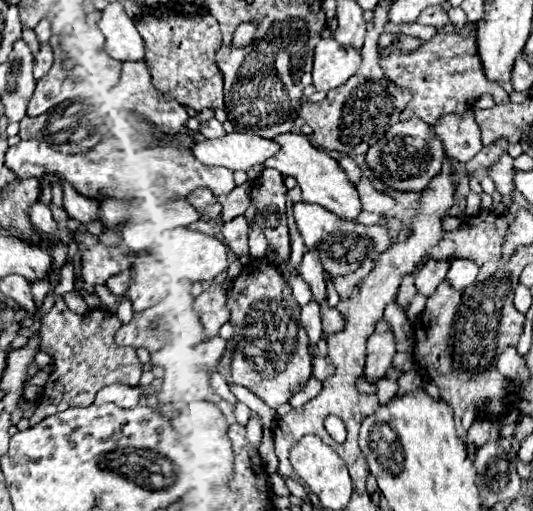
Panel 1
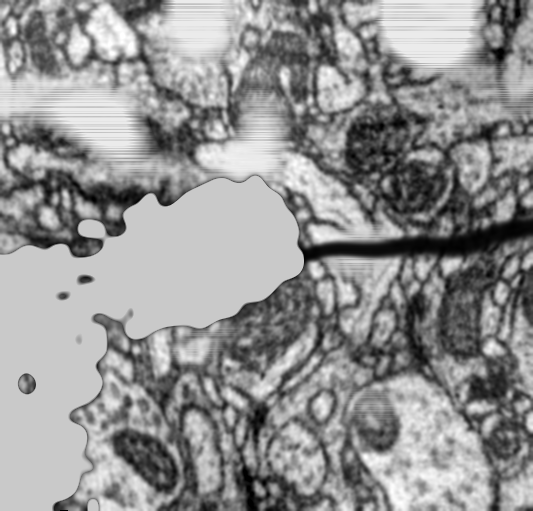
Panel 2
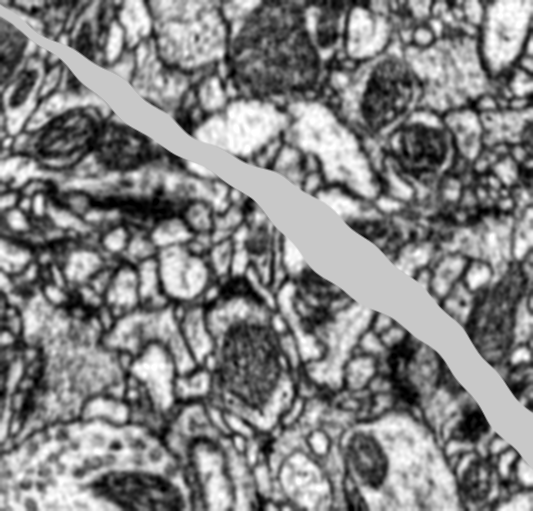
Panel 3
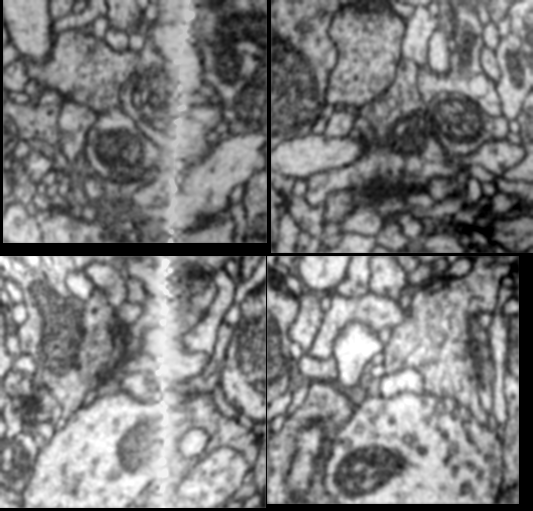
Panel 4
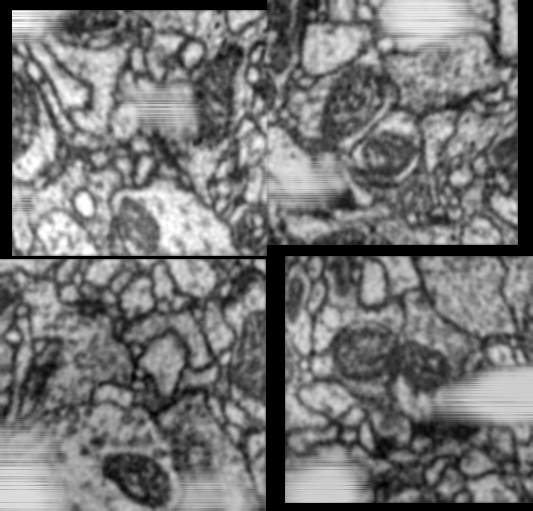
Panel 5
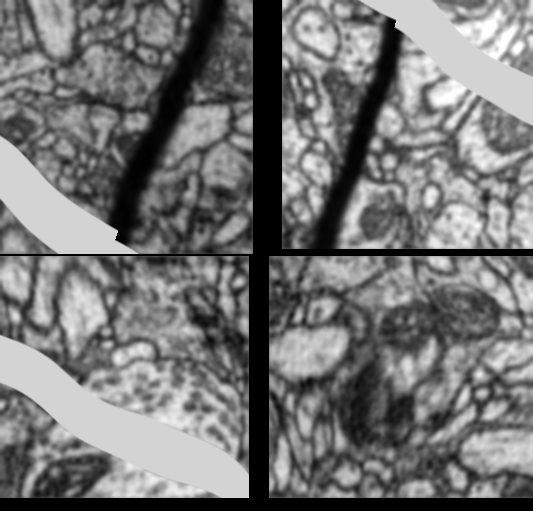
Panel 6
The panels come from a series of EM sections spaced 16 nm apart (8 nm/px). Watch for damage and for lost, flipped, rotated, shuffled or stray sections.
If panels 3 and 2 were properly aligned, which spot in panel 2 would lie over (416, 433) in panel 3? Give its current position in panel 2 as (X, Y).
(430, 396)

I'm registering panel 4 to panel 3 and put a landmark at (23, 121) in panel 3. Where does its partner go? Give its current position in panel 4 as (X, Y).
(505, 104)

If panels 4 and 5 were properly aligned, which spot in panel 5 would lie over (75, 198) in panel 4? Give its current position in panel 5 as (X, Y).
(423, 207)

